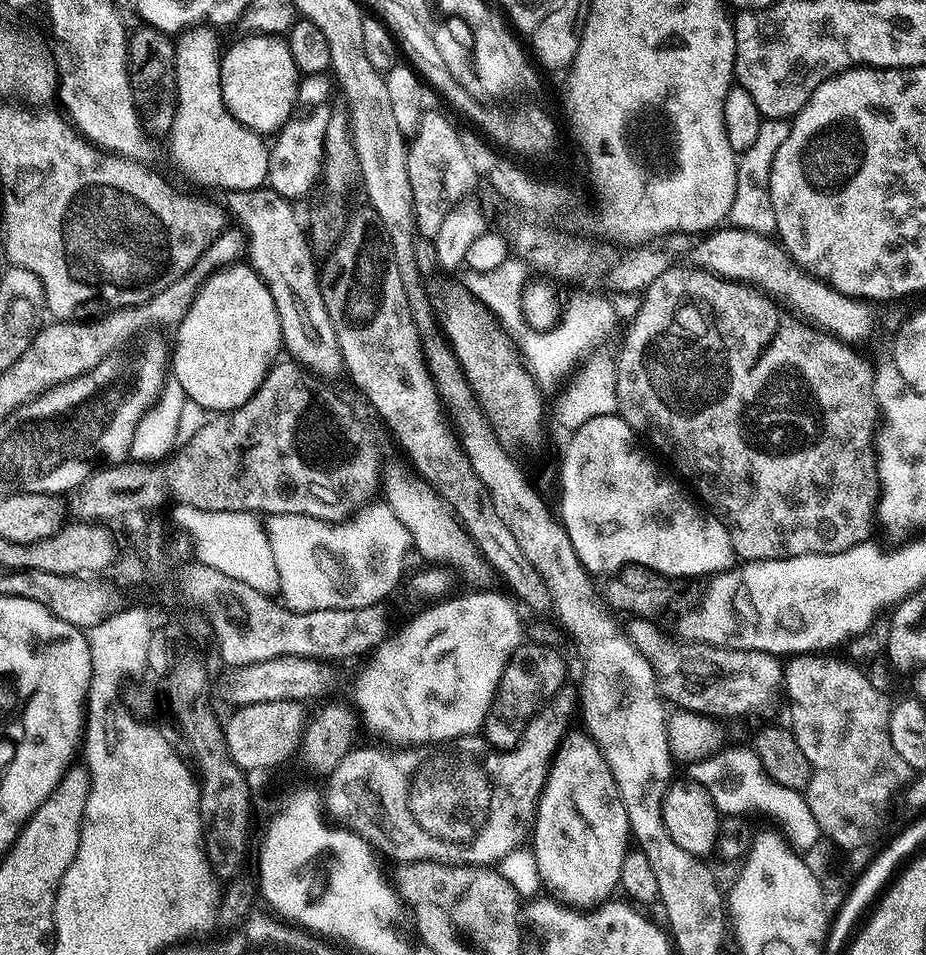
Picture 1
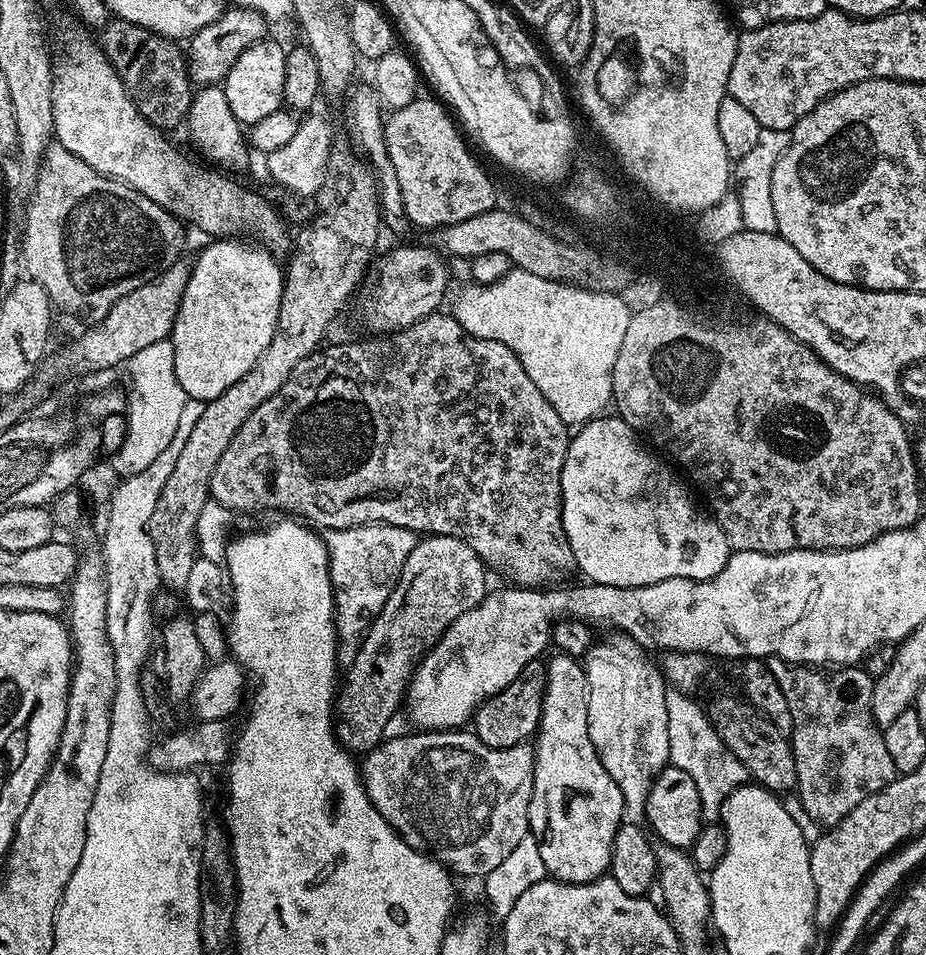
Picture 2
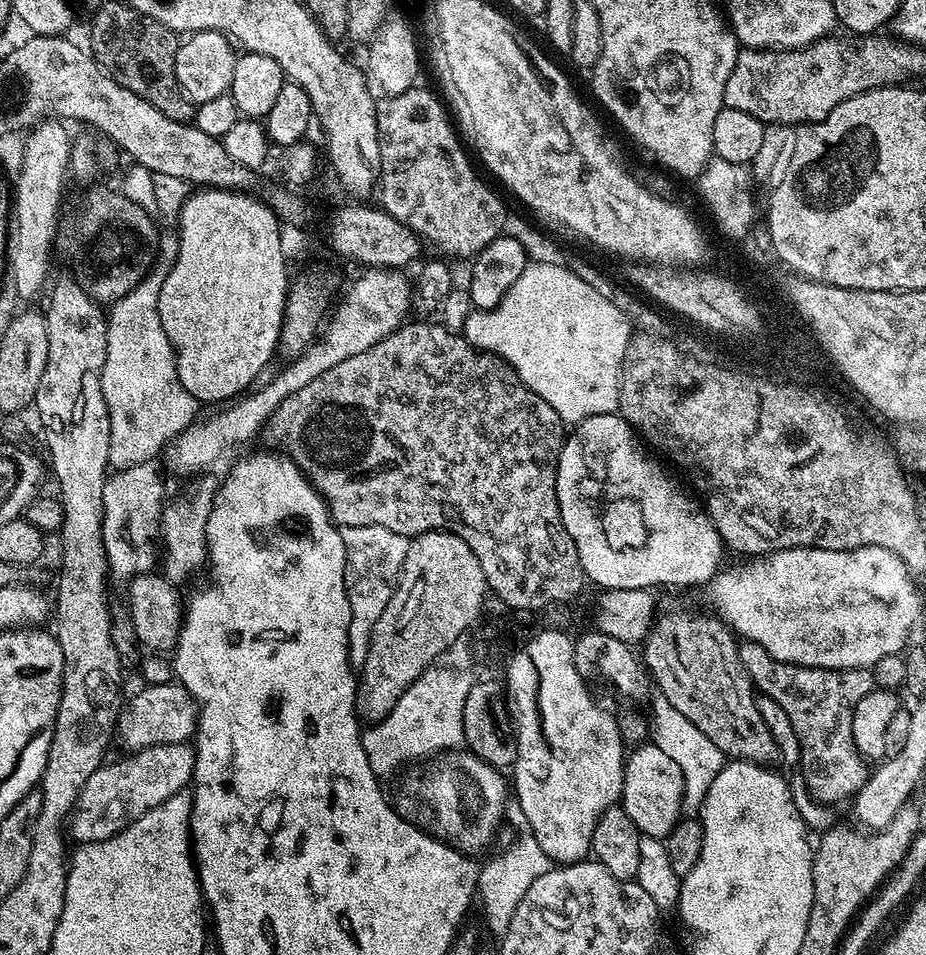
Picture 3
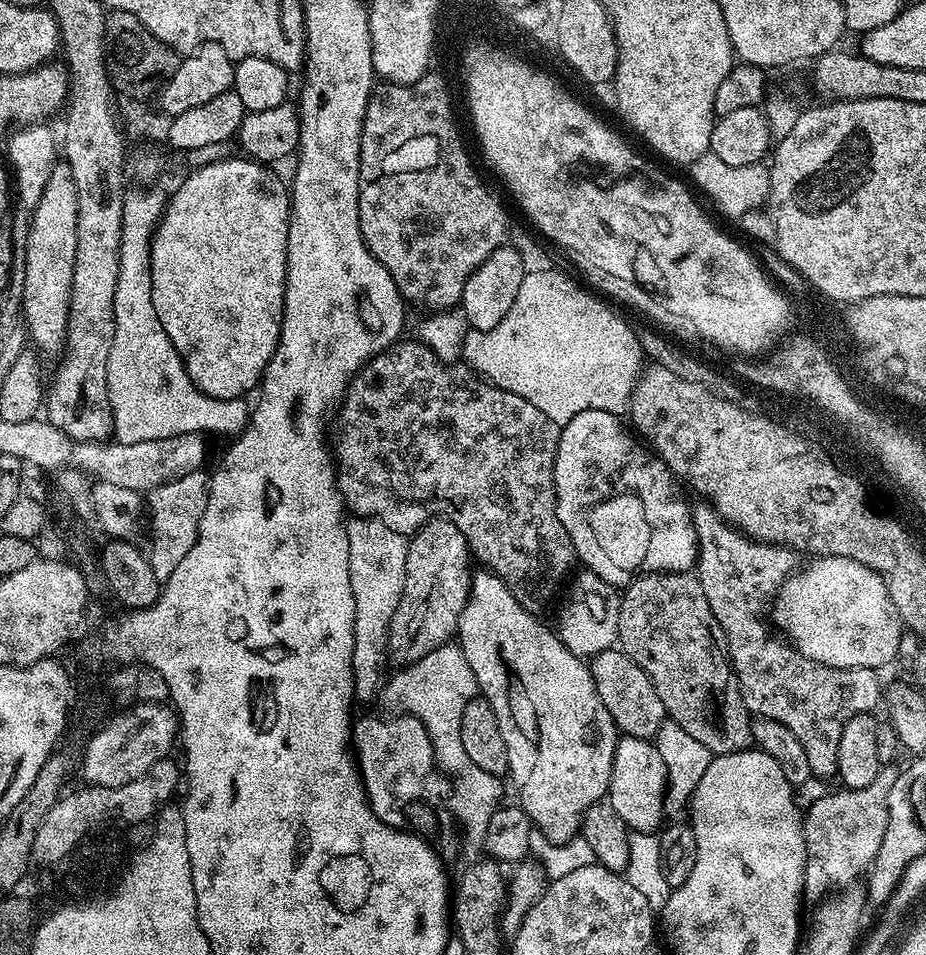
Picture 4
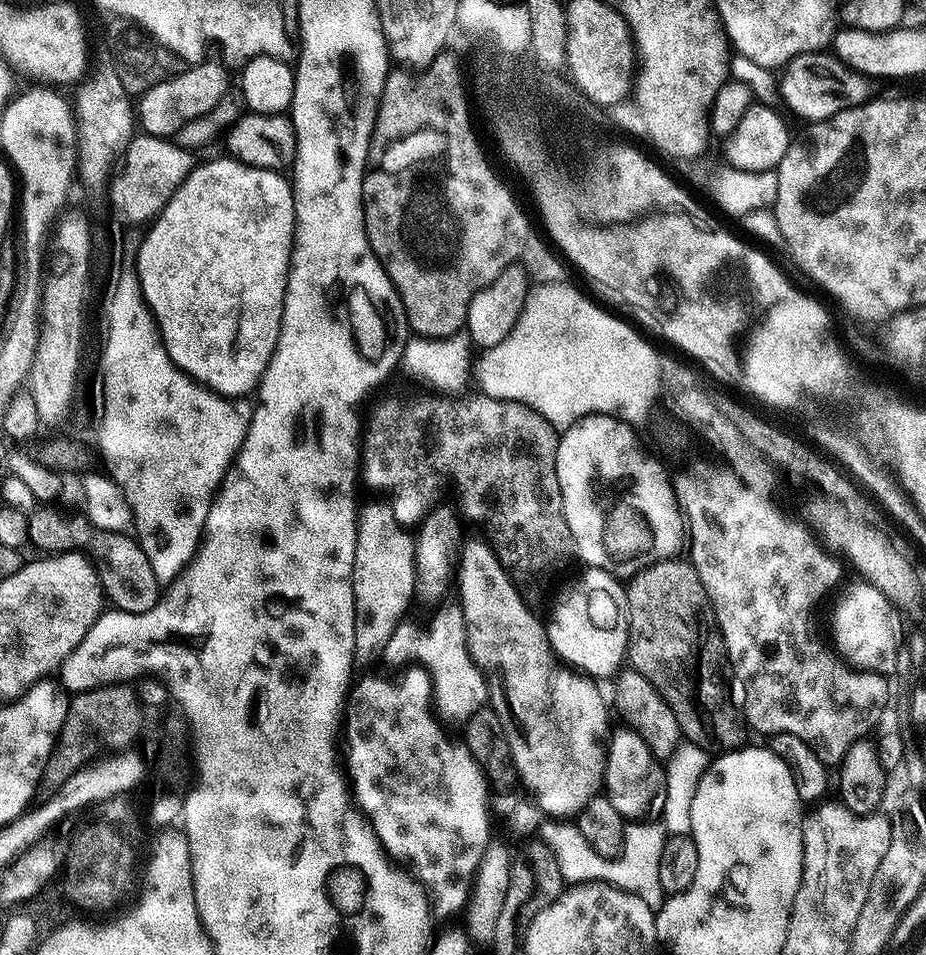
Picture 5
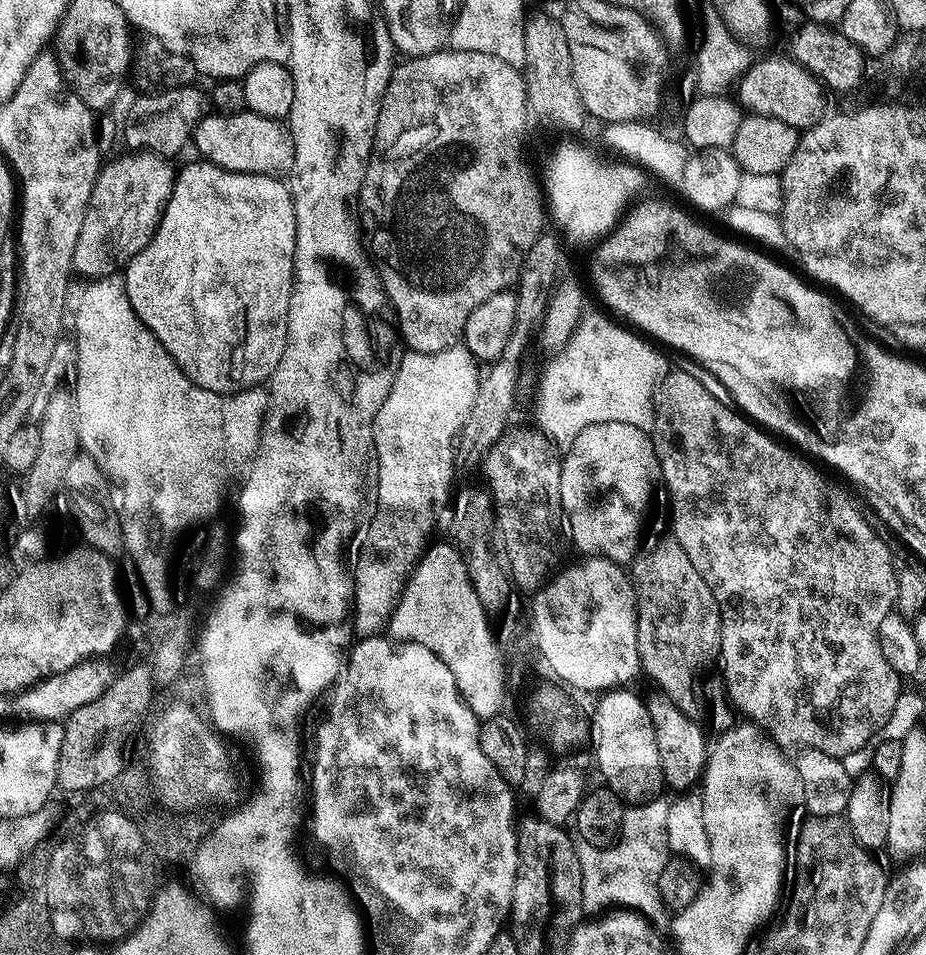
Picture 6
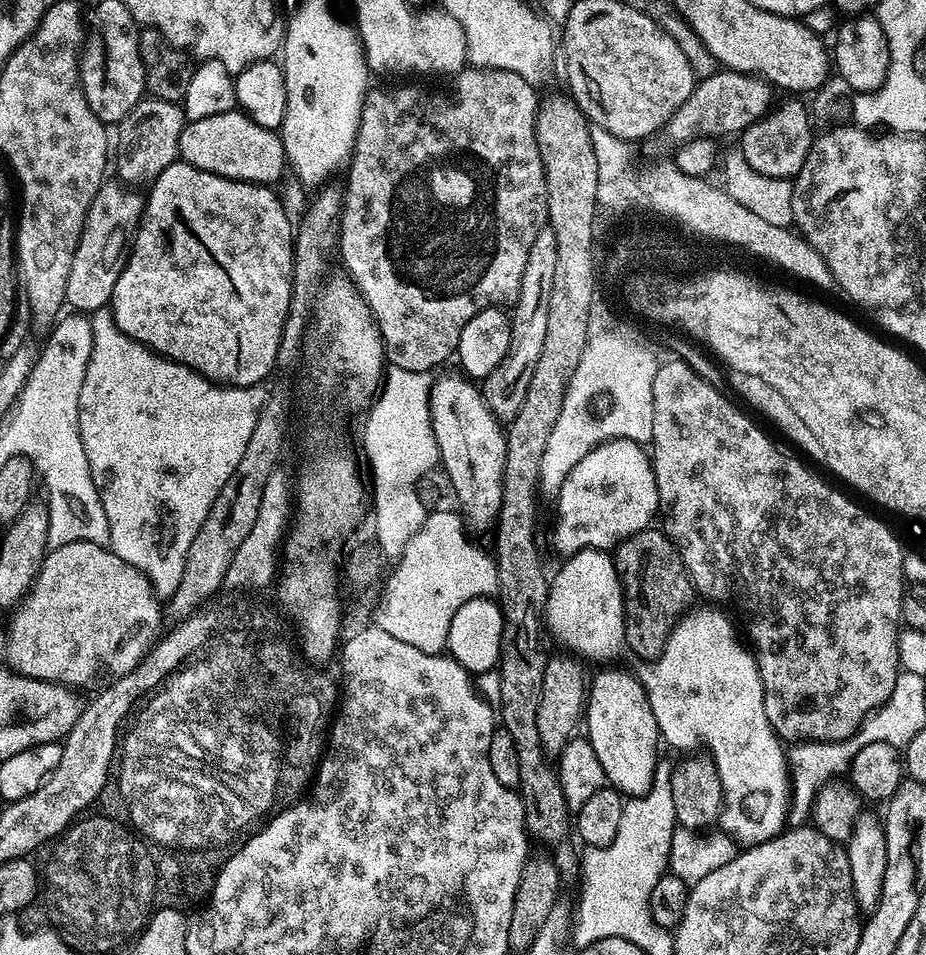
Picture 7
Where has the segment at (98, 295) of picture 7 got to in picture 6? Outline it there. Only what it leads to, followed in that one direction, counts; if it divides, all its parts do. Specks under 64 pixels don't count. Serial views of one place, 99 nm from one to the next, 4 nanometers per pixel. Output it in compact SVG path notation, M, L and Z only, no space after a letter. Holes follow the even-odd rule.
M134 152L124 154L101 167L98 178L94 182L94 190L90 194L90 202L86 206L86 214L82 218L82 230L78 230L78 243L74 245L72 271L77 277L89 276L92 282L100 282L119 268L125 267L128 261L140 253L149 244L153 231L164 209L164 203L172 193L175 171L165 159L155 153Z

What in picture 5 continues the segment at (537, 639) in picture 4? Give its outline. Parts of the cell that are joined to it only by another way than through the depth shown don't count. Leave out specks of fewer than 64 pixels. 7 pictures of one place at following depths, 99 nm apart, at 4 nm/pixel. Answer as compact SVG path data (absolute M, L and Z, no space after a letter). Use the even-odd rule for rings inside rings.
M465 539L459 545L458 557L460 556L460 601L459 605L463 609L463 614L467 623L467 646L469 654L481 669L484 670L487 677L488 695L490 697L490 706L498 714L498 718L504 723L504 729L508 735L508 745L514 758L516 775L521 785L525 784L530 791L536 795L534 804L537 809L549 812L552 818L572 818L575 817L590 802L592 796L597 795L604 787L604 761L606 759L606 741L610 736L610 727L608 728L608 708L604 705L604 696L596 689L597 681L589 678L567 666L558 659L555 652L552 651L545 625L528 609L525 597L519 588L512 583L512 577L507 568L502 566L502 562L496 557L496 550L487 539L468 540Z

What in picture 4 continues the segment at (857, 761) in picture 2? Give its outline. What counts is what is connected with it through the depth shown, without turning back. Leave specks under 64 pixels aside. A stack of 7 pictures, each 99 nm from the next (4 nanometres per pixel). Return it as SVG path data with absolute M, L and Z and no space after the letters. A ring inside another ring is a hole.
M704 502L692 508L692 525L696 531L698 553L694 574L700 579L702 594L706 594L706 602L710 602L710 610L714 618L718 618L718 626L722 626L724 631L723 643L726 645L726 655L734 673L734 684L746 710L753 717L765 716L774 722L782 722L782 726L786 726L786 730L790 730L790 734L794 734L794 738L802 742L802 750L806 750L806 762L810 762L813 777L835 777L838 766L838 742L842 738L846 722L863 712L871 713L872 707L881 703L882 681L876 677L879 676L877 669L831 668L814 662L791 644L778 638L777 633L767 623L764 625L760 621L760 611L763 608L765 611L766 601L777 591L779 585L797 571L798 556L793 549L785 548L783 544L765 544L763 540L745 536L740 529L726 523L715 508Z

